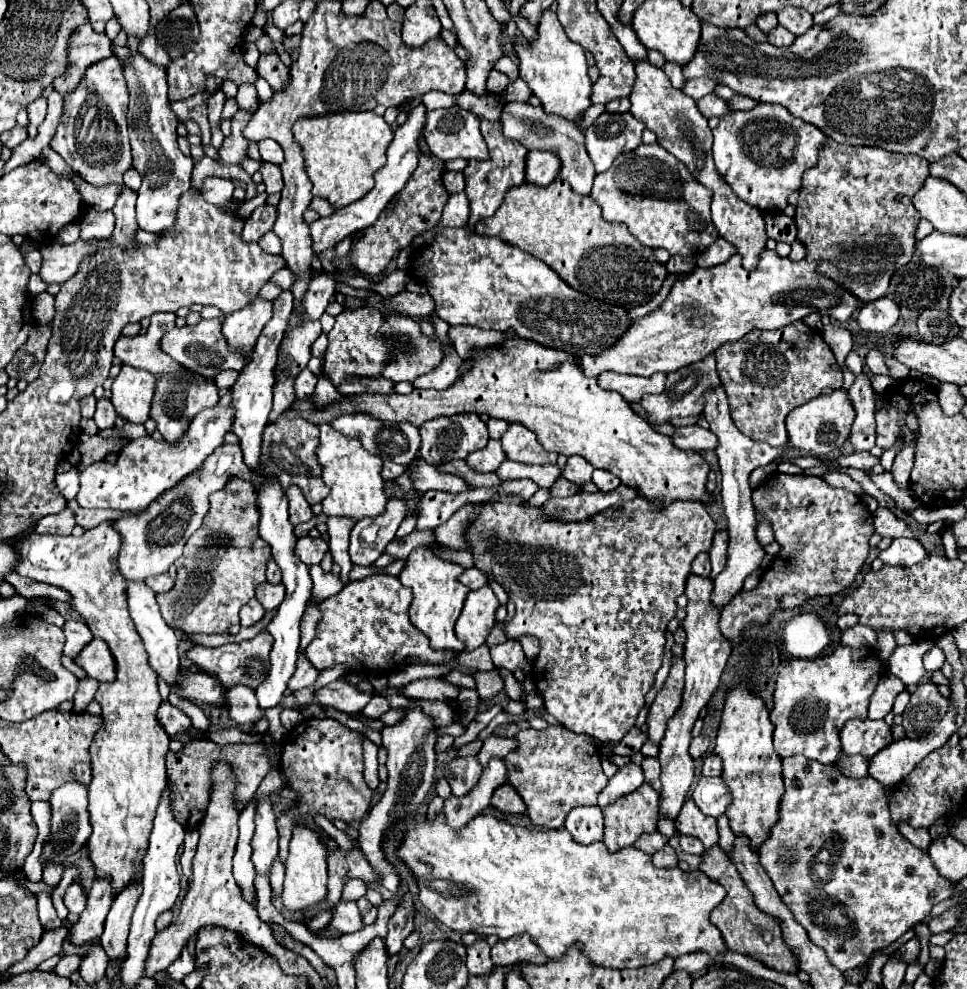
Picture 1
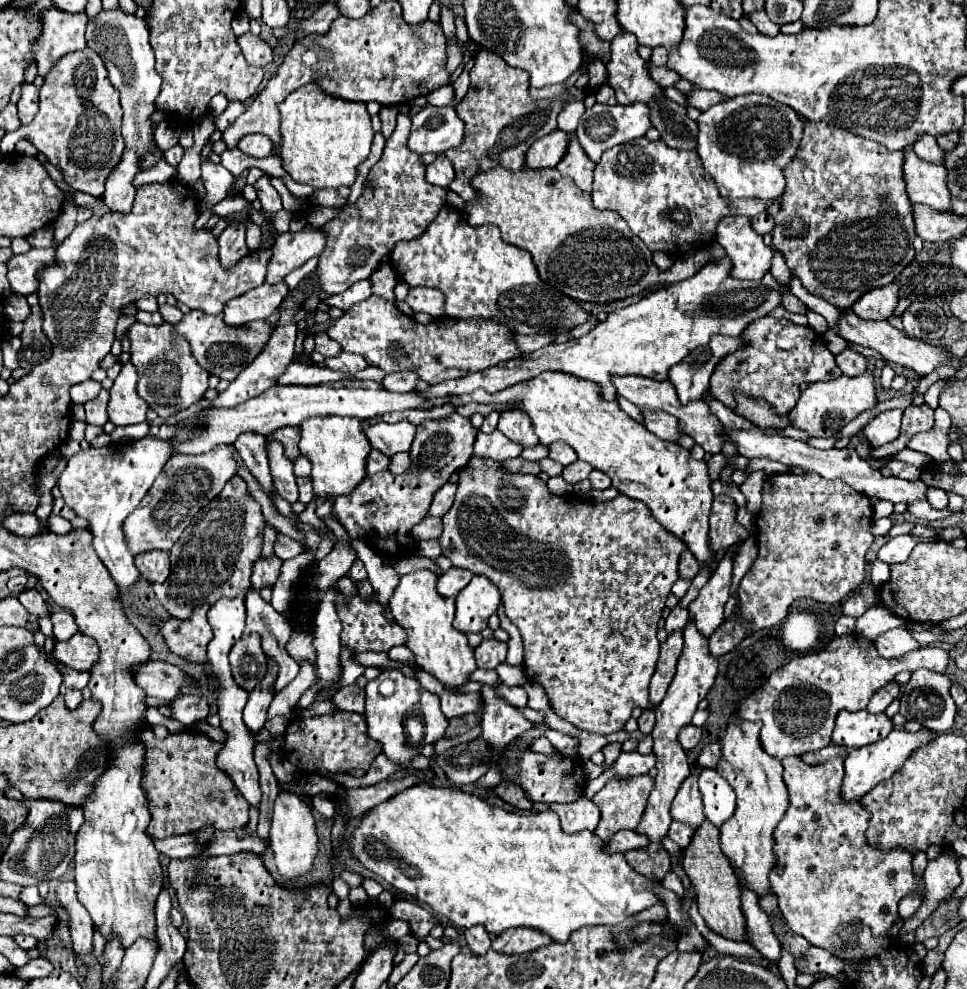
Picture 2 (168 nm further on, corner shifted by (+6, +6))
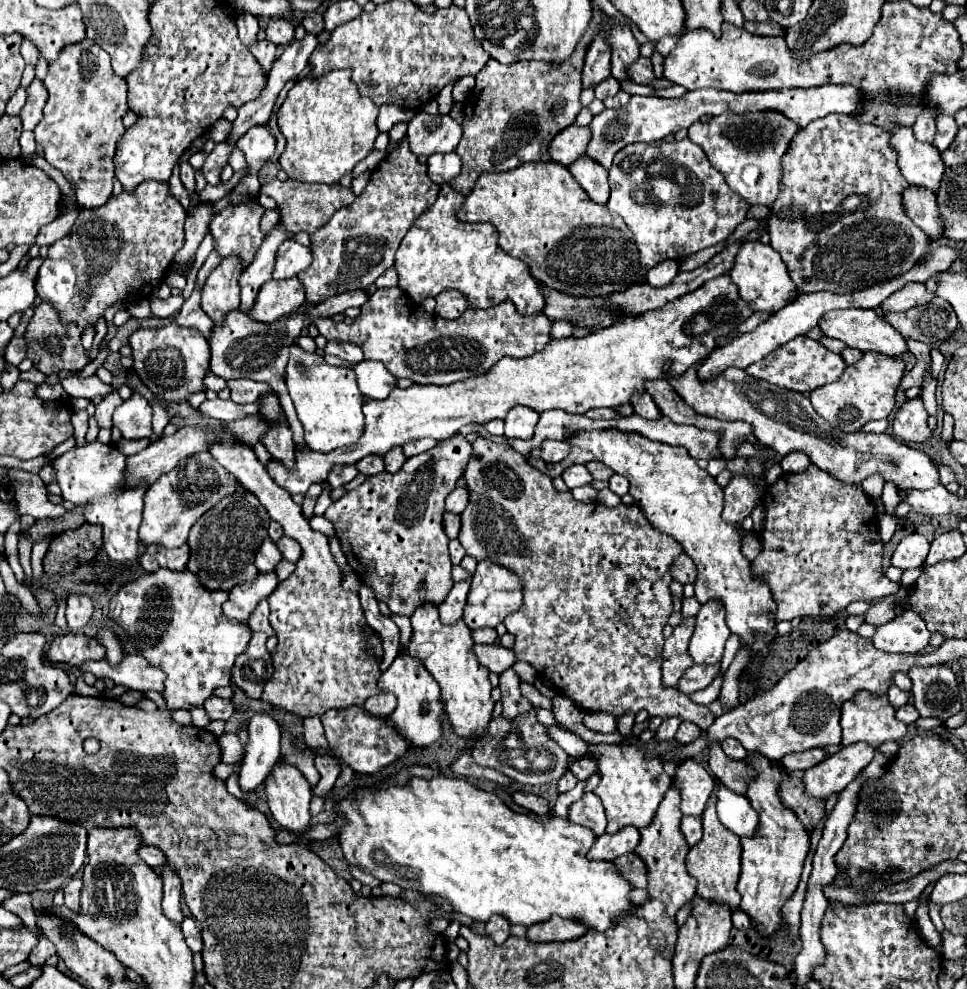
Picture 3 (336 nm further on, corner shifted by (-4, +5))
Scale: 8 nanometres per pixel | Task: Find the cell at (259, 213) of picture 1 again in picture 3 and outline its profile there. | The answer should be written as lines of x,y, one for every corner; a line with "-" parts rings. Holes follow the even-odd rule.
230,255
208,275
202,291
202,309
208,313
212,321
220,323
228,311
238,309
240,305
238,279
242,275
242,269
244,269
242,259
238,255

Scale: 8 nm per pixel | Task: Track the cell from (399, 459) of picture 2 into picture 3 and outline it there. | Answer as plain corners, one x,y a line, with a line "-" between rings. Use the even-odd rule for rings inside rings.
392,447
392,451
388,451
384,455
384,463
386,463
386,471
388,473
396,473
406,463
406,455
402,453
400,447

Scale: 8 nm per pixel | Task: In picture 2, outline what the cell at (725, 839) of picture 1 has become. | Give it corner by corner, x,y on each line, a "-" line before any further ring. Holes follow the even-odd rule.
742,888
741,905
742,912
746,916
748,944
752,944
770,962
778,962
780,960
780,942
772,930
768,914
760,908
756,894
748,892
747,888

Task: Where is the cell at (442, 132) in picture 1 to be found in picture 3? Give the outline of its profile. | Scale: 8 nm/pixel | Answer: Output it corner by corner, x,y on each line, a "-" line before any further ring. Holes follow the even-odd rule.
418,113
408,123
408,141
410,149
416,155
434,155
456,151
456,145
462,139
462,125
456,123
450,115
428,115

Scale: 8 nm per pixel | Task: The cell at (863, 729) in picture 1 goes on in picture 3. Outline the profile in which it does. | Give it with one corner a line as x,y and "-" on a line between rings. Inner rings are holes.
860,691
854,699
850,699
850,701
846,701
842,705
840,725
842,725
842,745
844,747
864,741
870,747
878,749
886,741
900,741
906,735
906,731
908,731
908,727
894,717
894,709
888,703
886,695
876,697
876,695
870,695
866,691

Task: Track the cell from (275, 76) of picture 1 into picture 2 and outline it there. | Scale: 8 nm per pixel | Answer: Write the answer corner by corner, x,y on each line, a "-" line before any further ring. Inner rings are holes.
248,32
248,34
238,36
236,40
242,54
252,66
266,66
272,62
272,48
260,36
254,36

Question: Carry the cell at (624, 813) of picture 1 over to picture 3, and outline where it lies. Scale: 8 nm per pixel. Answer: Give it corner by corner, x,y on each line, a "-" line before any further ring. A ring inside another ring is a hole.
594,745
590,747
598,759
598,771
602,773
600,785
594,789
594,793
602,799
606,807
608,827
606,833
616,833
628,825
640,829
650,825
658,803
662,801
666,789
672,783
672,777
668,777
662,769
662,761
658,761
656,751
642,751
634,745
618,747
618,745

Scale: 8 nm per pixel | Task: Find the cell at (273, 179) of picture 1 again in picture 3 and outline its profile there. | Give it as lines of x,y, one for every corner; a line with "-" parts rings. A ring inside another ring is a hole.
280,221
276,223
276,227
272,227
266,237
262,247
258,249
254,261
244,269
242,277
240,277
240,311
248,311
256,299
258,289
272,279
272,267
276,265
276,251
280,247
280,243
284,243
288,239
288,235
284,235
284,227
280,227

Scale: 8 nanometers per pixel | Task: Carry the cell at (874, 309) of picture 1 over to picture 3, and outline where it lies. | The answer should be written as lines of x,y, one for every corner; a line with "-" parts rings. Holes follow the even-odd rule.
906,283
900,291
896,291
892,297
888,297
880,307
878,313
880,315
888,315
888,313
904,313
916,305
924,305
932,299
934,295
926,291
926,287
922,283

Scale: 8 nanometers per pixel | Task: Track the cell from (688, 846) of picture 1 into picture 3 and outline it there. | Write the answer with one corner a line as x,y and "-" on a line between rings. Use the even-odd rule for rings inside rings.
682,817
682,833
690,847
702,839
702,819
700,817

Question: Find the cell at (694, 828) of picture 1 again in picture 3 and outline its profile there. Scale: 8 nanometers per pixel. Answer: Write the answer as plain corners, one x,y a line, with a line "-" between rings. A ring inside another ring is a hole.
686,759
678,765
674,781
682,793
682,813
700,817
714,791
714,777
694,759

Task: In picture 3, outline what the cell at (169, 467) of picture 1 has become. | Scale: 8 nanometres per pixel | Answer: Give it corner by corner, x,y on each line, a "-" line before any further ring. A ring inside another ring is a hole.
100,441
74,447
54,461
56,481
62,489
62,497
84,509
84,517
92,525
104,527
102,547
116,563
132,563
138,559
138,527
142,521
146,483
124,487
126,481
126,455
116,447

